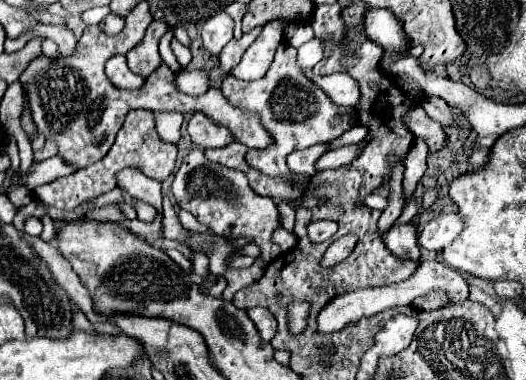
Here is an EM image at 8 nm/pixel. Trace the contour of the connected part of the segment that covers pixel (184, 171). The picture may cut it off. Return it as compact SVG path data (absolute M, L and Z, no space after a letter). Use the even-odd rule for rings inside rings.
M201 149L191 151L185 157L181 169L175 173L173 195L181 209L193 213L199 223L209 225L215 235L225 235L231 239L245 237L253 241L261 249L261 259L265 263L271 263L275 257L279 257L281 249L271 241L273 231L281 225L279 211L271 197L255 195L255 191L249 187L247 177L241 171L211 163Z

